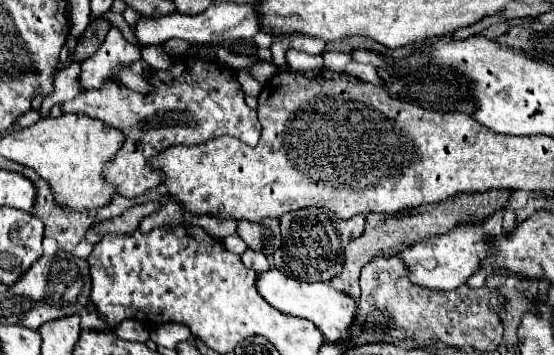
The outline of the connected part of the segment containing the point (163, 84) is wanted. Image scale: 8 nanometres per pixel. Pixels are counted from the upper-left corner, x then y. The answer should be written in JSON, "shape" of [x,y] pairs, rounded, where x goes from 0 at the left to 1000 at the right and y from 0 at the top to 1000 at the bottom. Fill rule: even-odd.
{"shape":[[[318,155],[307,194],[267,194],[264,228],[278,245],[278,268],[245,262],[217,228],[199,223],[188,245],[148,256],[130,285],[108,296],[112,318],[152,318],[224,375],[224,414],[217,414],[209,448],[188,476],[188,510],[202,515],[213,549],[249,555],[282,532],[289,493],[267,465],[267,448],[303,414],[357,408],[401,380],[426,386],[444,408],[466,403],[473,358],[462,313],[440,285],[440,256],[422,194],[343,155]]]}

